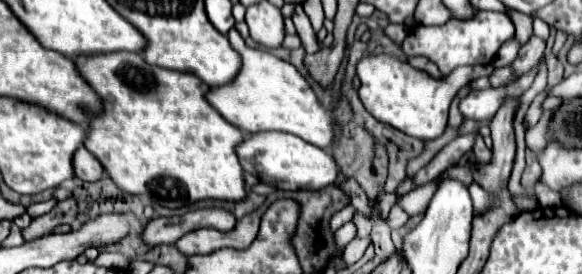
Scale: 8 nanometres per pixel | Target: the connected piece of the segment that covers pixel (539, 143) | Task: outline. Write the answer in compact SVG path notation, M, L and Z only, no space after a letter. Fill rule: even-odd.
M553 110L544 111L538 124L530 130L527 130L525 134L526 145L534 153L543 150L547 144L546 134L552 114L554 114Z

